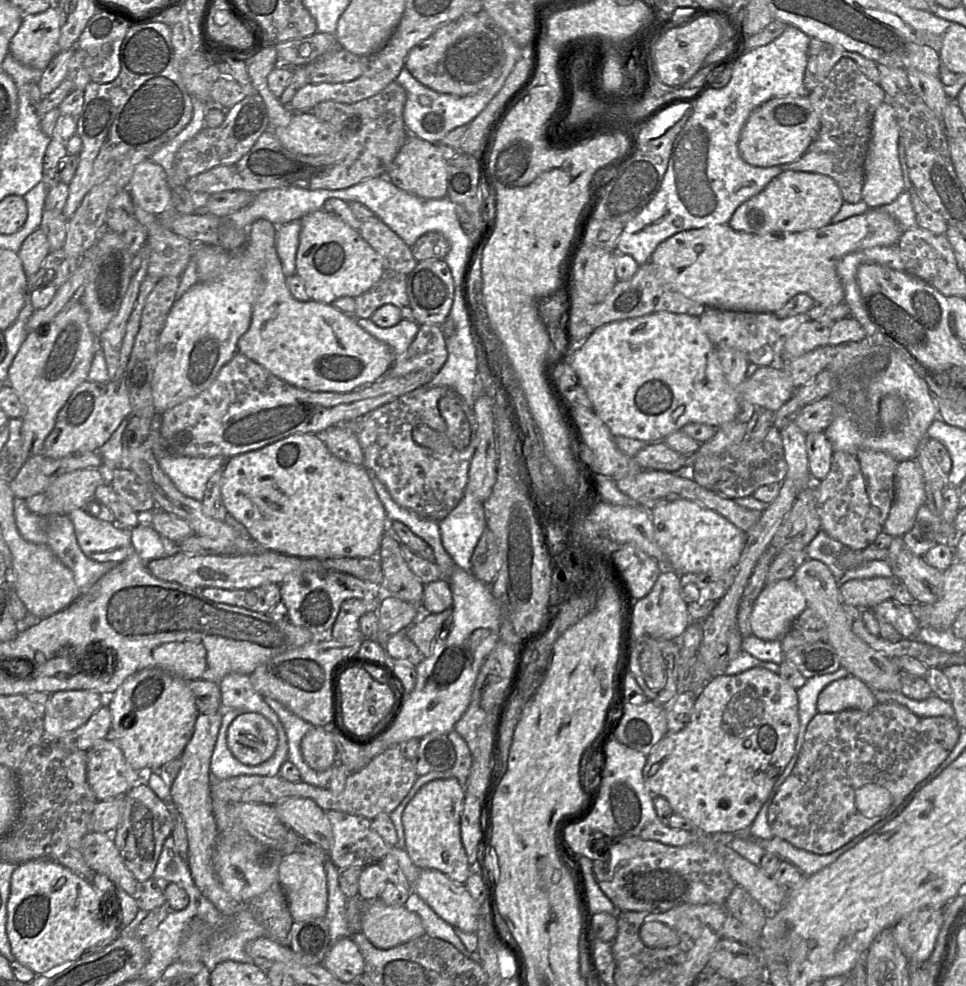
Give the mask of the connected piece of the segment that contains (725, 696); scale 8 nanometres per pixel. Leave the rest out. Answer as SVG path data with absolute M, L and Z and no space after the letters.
M753 667L734 675L722 674L713 678L697 694L688 724L676 733L667 733L649 752L643 768L643 779L653 796L665 797L675 814L690 820L702 834L715 834L747 830L753 823L761 807L768 799L771 790L790 762L800 728L797 689L783 680L778 673L763 667Z

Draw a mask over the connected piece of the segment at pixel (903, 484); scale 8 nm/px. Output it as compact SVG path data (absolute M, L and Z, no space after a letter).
M916 460L899 462L895 475L895 498L883 531L903 537L915 523L918 509L926 504L922 469Z

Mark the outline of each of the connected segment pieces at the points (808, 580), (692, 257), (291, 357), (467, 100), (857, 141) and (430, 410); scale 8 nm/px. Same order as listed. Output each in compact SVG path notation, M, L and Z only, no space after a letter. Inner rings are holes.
M807 559L797 569L792 579L805 596L807 607L817 612L824 620L827 628L826 642L836 650L841 667L845 668L850 675L861 679L870 688L901 692L902 673L893 659L871 648L851 630L842 607L840 584L830 569L819 560Z
M879 208L868 209L863 214L852 216L836 224L828 224L815 230L806 230L798 233L781 233L779 236L757 236L732 229L728 224L715 224L700 229L685 230L672 235L662 241L651 255L650 262L653 263L662 280L673 290L682 293L687 298L704 305L707 308L774 313L782 308L793 296L799 293L806 293L813 298L816 304L833 306L844 302L844 289L837 275L836 266L847 254L865 250L875 246L891 246L897 244L903 231L898 222L888 213Z
M259 219L247 229L245 247L264 280L250 327L238 341L238 352L285 382L311 392L347 393L387 375L395 362L392 349L333 304L299 301L291 294L276 251L278 226Z
M482 9L476 14L476 16L482 23L495 31L501 39L505 53L505 62L502 66L500 76L489 87L486 87L474 95L454 96L439 93L424 86L412 76L406 67L403 67L396 81L406 90L407 99L403 117L405 127L410 135L415 135L425 141L431 142L432 144L438 144L453 129L463 125L469 125L470 122L484 110L494 96L501 90L513 67L524 55L524 49L527 48L522 48L517 45L504 30L494 23L490 15L485 10ZM422 95L431 99L431 104L429 106L421 105L419 97Z
M841 58L825 80L810 91L807 97L819 119L818 133L807 151L796 161L779 165L783 171L819 173L832 178L846 203L862 200L864 162L871 136L871 124L876 108L885 100L886 93L868 80L856 63Z
M423 385L357 419L355 431L363 450L364 466L368 471L373 471L376 474L392 499L399 506L416 513L419 517L439 523L448 516L463 498L468 482L470 462L477 447L477 428L472 432L467 446L459 450L452 446L443 447L442 449L430 449L421 446L414 439L414 429L420 424L425 424L437 432L446 431L447 426L438 407L439 400L443 396L453 398L464 409L470 421L476 423L473 410L453 388Z

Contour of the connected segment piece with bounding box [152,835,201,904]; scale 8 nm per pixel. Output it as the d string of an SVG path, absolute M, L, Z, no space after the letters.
M172 835L163 844L152 879L163 884L177 884L185 890L189 901L197 904L197 900L201 900L200 890L193 881L188 861L180 857Z

